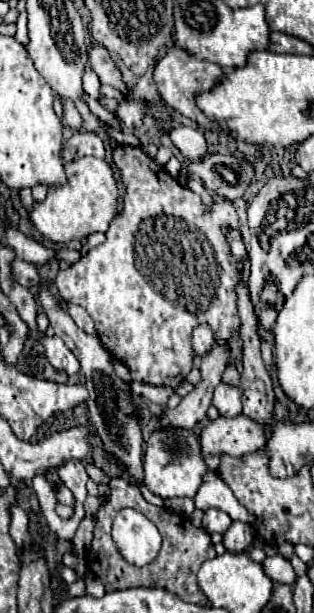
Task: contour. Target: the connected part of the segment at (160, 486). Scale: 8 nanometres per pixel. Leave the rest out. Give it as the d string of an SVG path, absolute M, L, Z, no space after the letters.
M156 429L152 431L146 449L144 449L144 485L160 495L168 497L194 497L202 485L202 475L208 471L204 457L200 453L200 441L192 431L186 429Z

